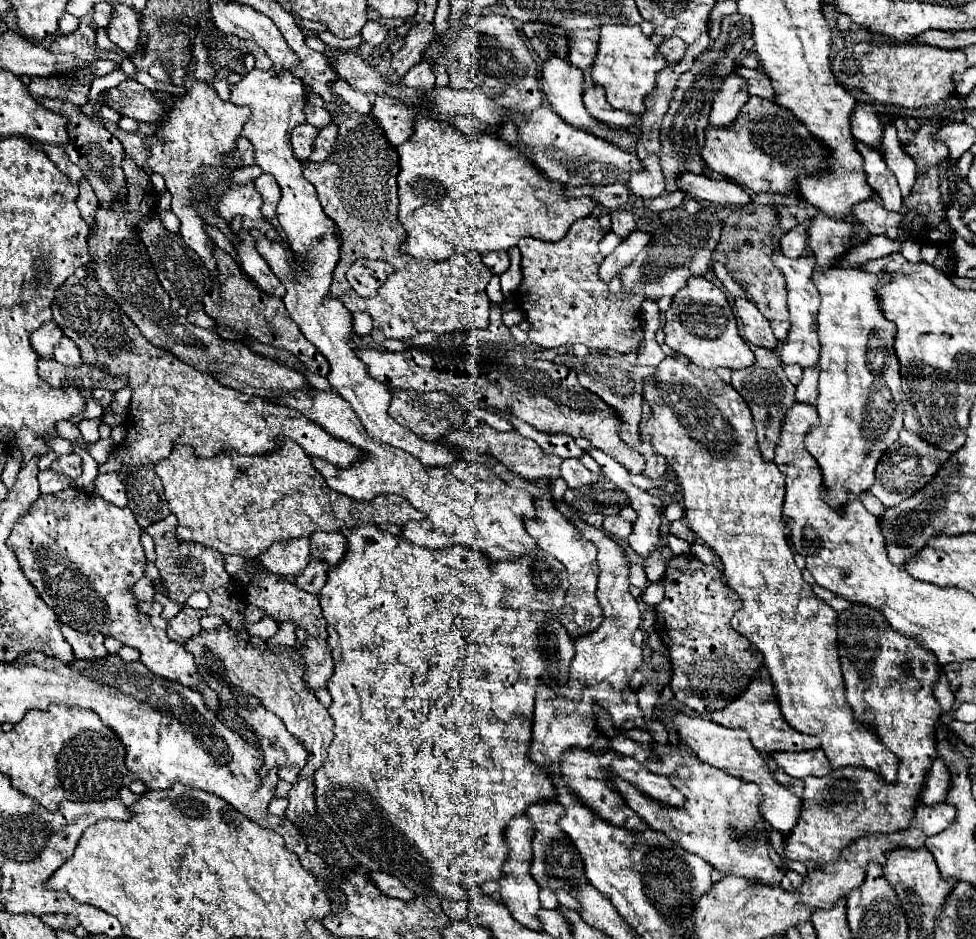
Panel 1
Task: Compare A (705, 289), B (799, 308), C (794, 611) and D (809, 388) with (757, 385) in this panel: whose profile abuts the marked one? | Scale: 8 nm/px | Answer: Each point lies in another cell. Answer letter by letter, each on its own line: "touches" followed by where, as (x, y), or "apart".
A: touches (751, 364)
B: touches (779, 358)
C: touches (753, 423)
D: touches (794, 393)

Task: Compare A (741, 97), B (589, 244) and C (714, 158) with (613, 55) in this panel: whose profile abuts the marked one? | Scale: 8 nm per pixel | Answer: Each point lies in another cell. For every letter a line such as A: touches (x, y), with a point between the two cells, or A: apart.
A: apart
B: apart
C: apart

